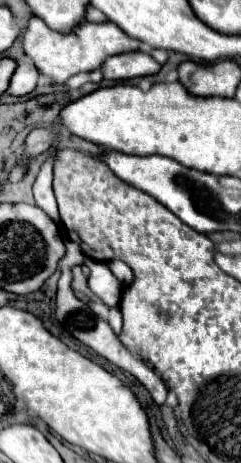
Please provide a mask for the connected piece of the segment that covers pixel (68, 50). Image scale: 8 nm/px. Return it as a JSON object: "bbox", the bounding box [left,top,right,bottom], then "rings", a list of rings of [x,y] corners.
{"bbox":[21,16,139,84],"rings":[[[33,16],[29,20],[29,24],[21,36],[21,44],[23,44],[25,54],[33,60],[35,68],[41,74],[49,76],[53,84],[63,84],[67,78],[75,76],[79,72],[93,72],[93,70],[101,68],[109,56],[135,51],[139,48],[139,42],[125,36],[125,32],[121,32],[121,28],[117,28],[113,22],[105,22],[105,24],[83,22],[71,34],[61,34],[61,32],[51,30],[37,16]]]}

